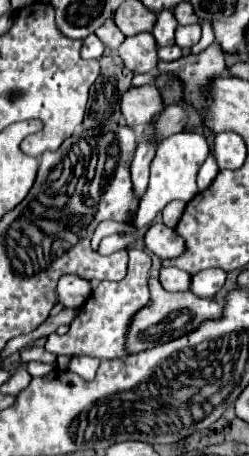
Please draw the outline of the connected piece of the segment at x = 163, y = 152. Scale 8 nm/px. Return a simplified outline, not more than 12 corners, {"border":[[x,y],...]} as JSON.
{"border":[[201,134],[159,144],[135,226],[149,228],[171,200],[189,202],[209,154]]}

